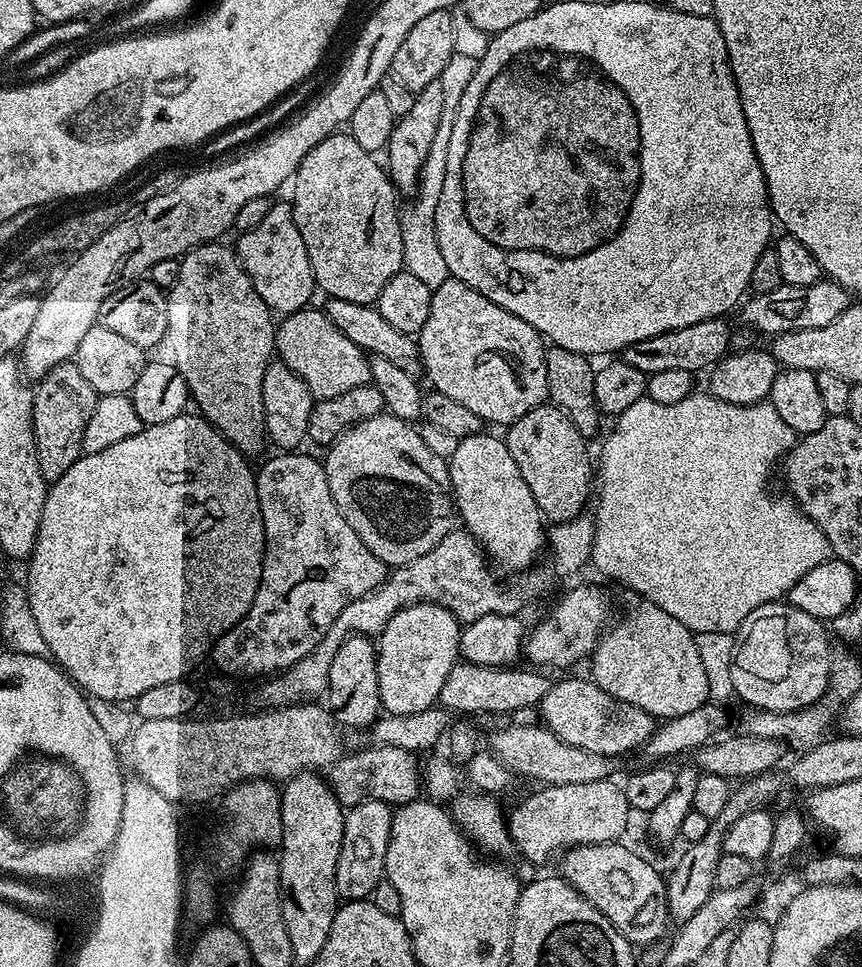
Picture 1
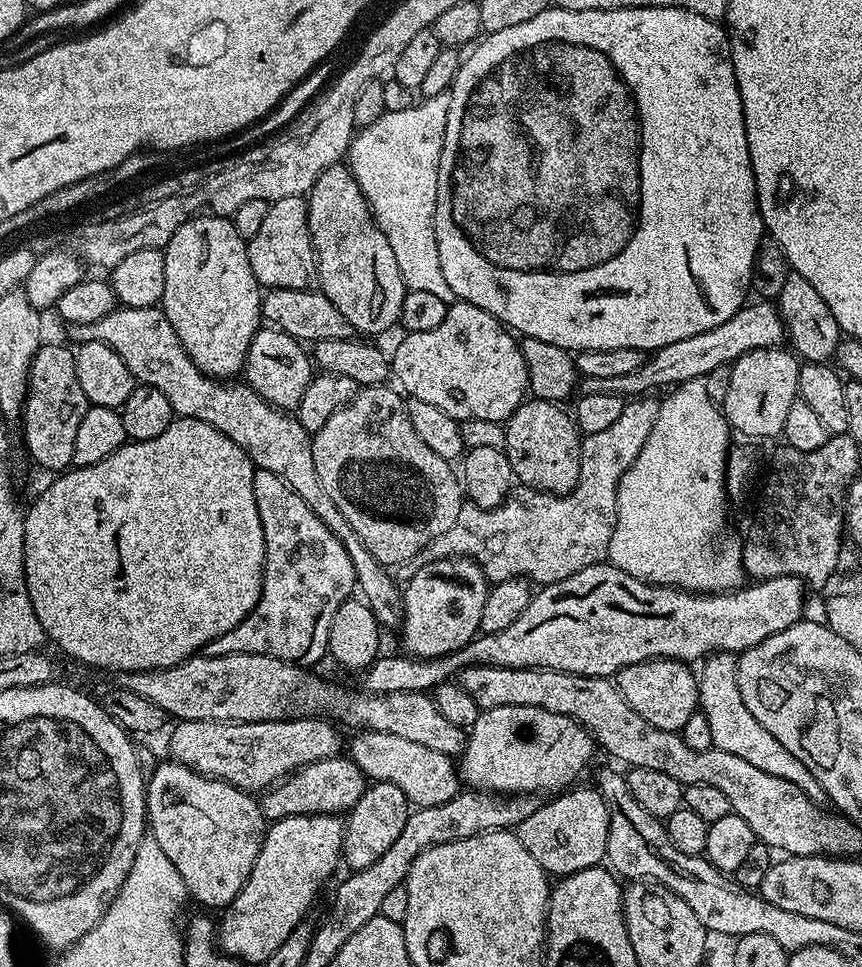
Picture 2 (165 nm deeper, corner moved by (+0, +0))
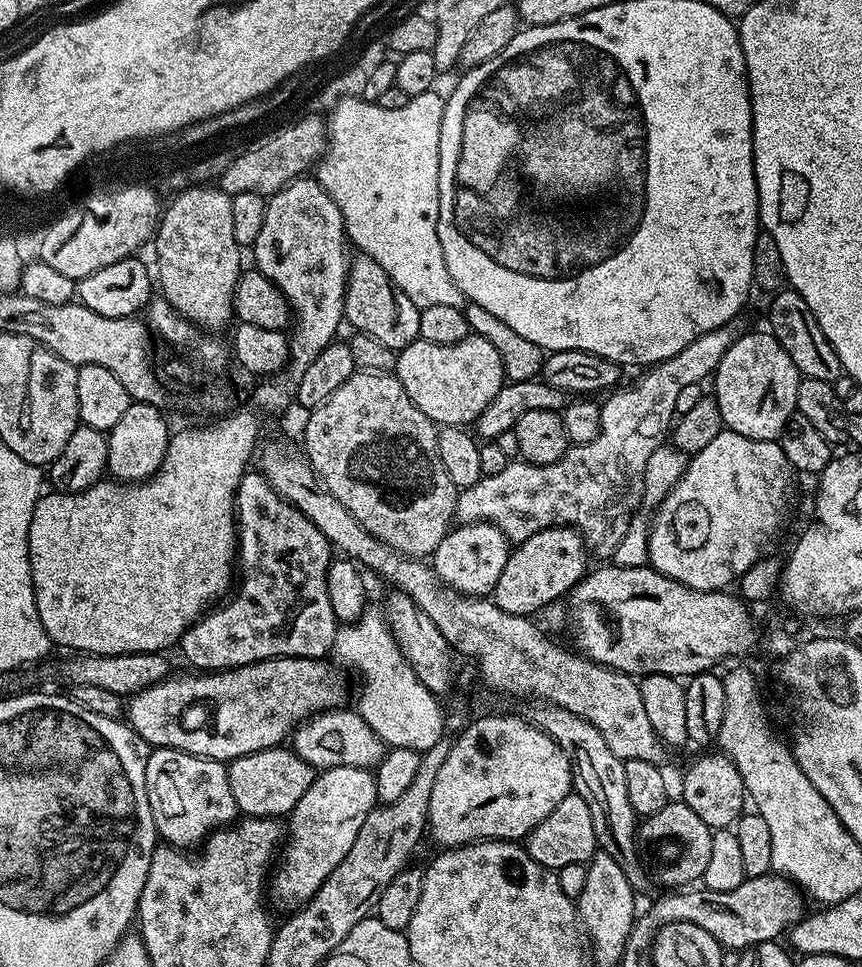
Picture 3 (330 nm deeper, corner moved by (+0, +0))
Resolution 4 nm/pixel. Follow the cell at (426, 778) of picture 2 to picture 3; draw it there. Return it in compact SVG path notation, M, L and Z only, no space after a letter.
M329 710L317 712L304 721L290 737L290 747L317 770L337 768L338 766L358 766L359 768L375 769L383 759L386 745L383 740L366 726L366 722L355 710Z

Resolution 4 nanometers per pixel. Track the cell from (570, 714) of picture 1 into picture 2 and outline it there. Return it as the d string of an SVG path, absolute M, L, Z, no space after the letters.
M494 706L493 708L483 709L479 715L480 717L472 724L472 732L470 728L467 733L464 751L458 760L458 771L463 783L469 789L495 792L497 794L556 794L569 786L575 785L579 781L576 779L579 778L580 771L592 760L592 748L594 749L592 734L585 730L578 721L566 714L554 714L550 710L542 710L538 706Z

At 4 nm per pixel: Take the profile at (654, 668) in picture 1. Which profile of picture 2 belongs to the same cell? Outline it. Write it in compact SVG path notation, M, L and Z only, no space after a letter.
M647 660L634 666L626 666L616 673L614 683L621 694L650 722L650 726L658 726L658 730L679 732L690 722L692 713L697 711L700 702L700 686L698 676L692 672L687 663L682 660Z

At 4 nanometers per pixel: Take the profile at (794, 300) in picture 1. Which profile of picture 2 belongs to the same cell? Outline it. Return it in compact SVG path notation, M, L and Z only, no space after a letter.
M756 302L760 304L745 303L743 308L739 308L729 320L722 322L722 326L714 326L714 330L706 330L702 334L694 334L694 338L682 338L679 342L670 342L670 346L662 346L656 349L645 359L642 366L638 366L638 370L634 370L631 374L618 374L615 378L590 378L583 377L578 384L578 392L580 396L586 394L618 394L625 398L640 398L645 394L652 394L655 388L667 389L669 386L677 384L685 384L691 380L699 380L706 377L712 370L717 369L723 364L731 364L742 354L746 354L750 350L762 350L763 348L779 348L785 343L786 329L784 320L780 317L779 307L772 302Z

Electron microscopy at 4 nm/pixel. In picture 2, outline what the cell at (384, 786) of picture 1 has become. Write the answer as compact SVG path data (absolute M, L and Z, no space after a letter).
M337 754L325 760L303 764L292 775L285 776L279 784L272 785L259 797L260 808L268 822L281 820L283 816L347 814L352 811L358 798L362 798L365 787L364 771L347 755Z

